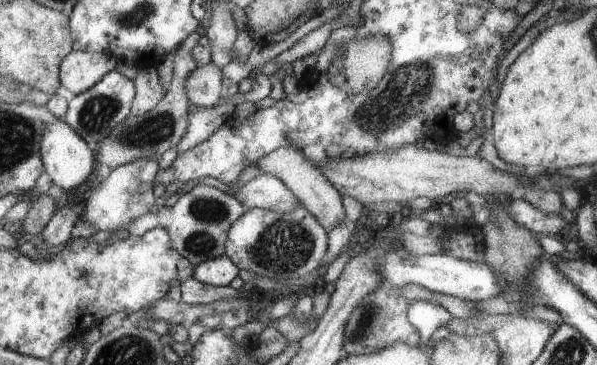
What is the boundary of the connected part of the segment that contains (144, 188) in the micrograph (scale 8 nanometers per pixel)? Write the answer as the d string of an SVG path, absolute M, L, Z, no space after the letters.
M142 158L142 160L134 160L130 164L118 166L104 175L99 184L94 187L89 199L86 201L85 222L83 224L92 223L96 226L99 235L109 236L112 232L120 230L128 231L132 226L132 222L142 214L155 211L156 198L162 190L156 186L156 176L158 176L158 168L162 162L160 158Z

